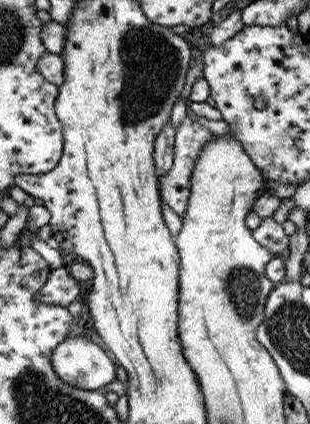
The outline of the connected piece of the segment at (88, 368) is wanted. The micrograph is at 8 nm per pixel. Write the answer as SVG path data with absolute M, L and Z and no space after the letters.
M80 336L60 342L52 350L50 366L64 384L92 391L112 382L117 367L101 348Z

